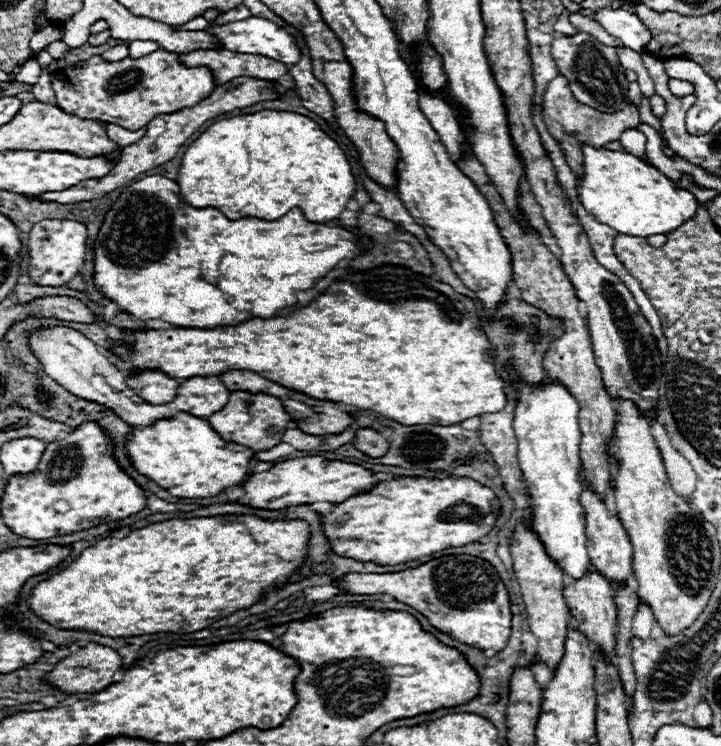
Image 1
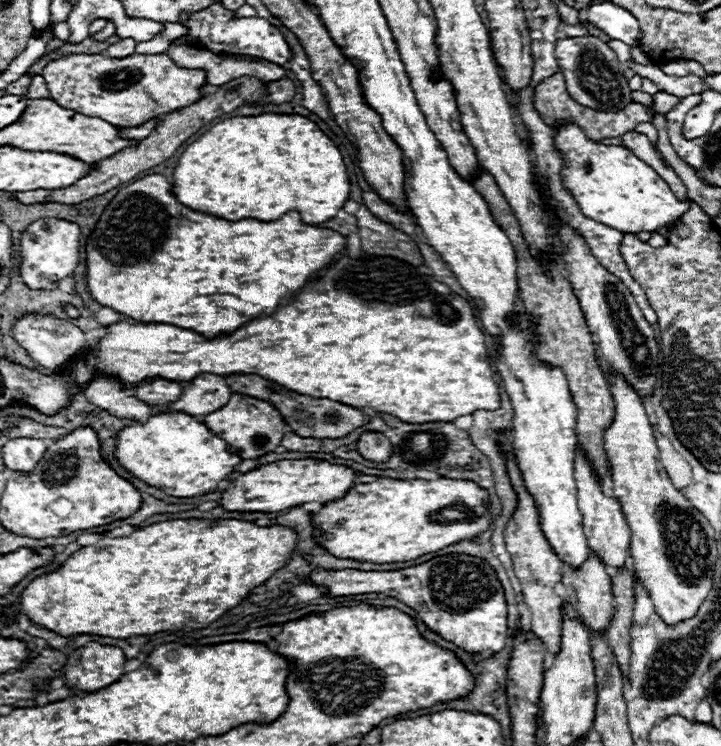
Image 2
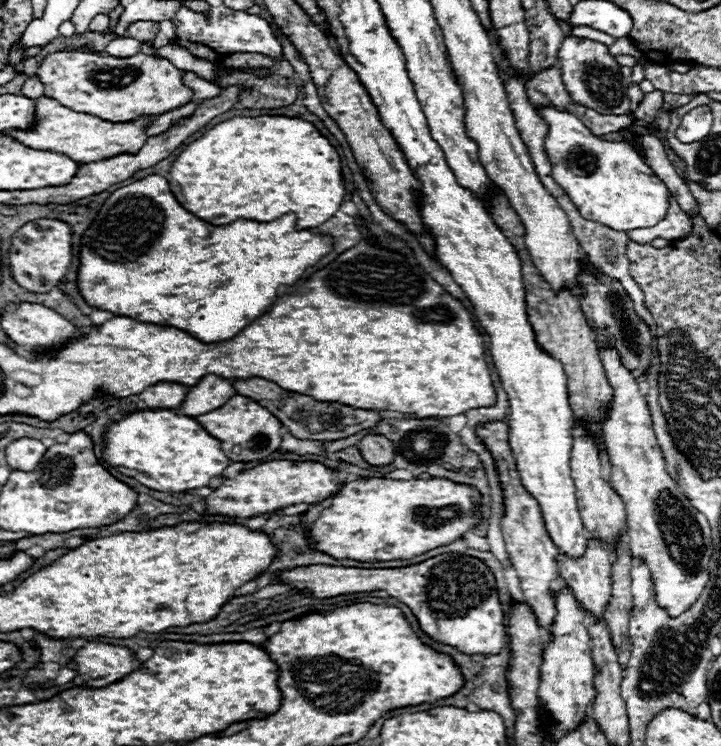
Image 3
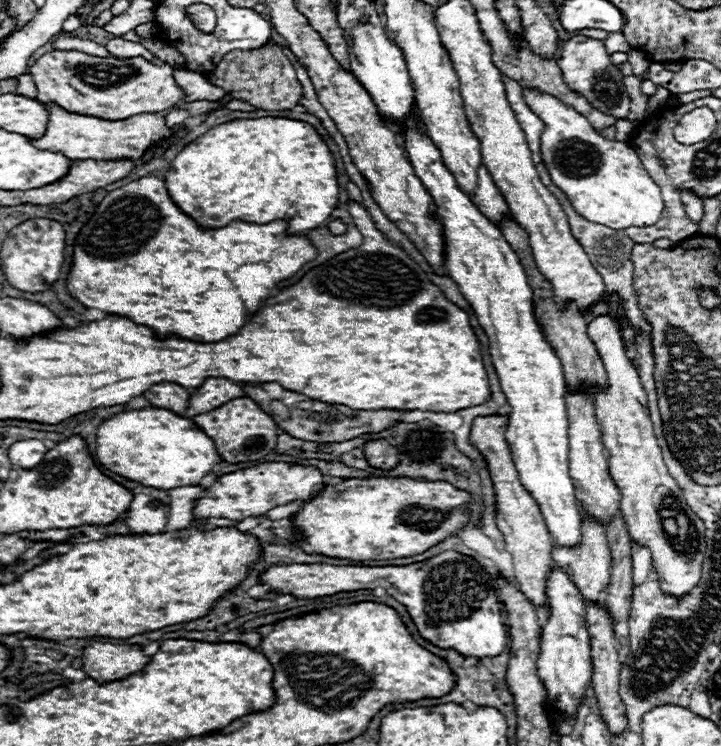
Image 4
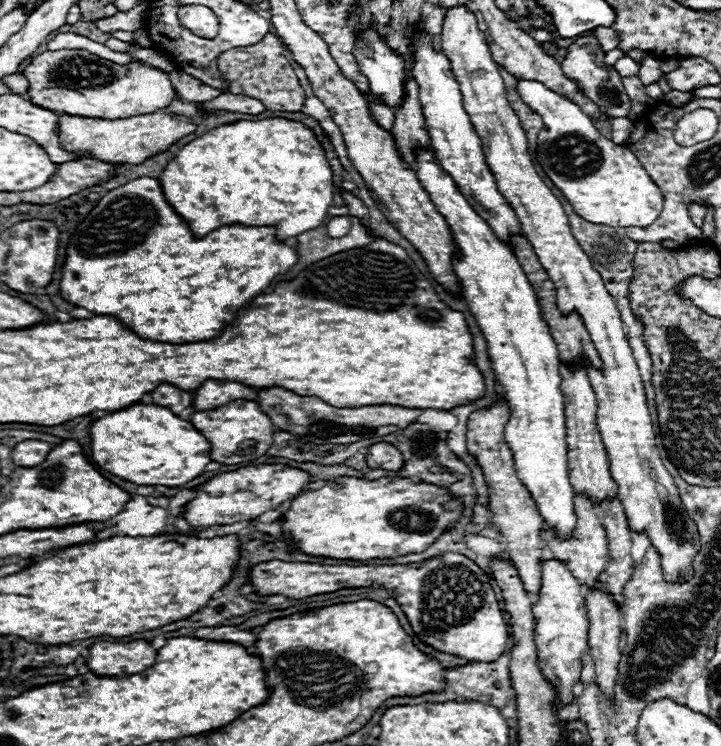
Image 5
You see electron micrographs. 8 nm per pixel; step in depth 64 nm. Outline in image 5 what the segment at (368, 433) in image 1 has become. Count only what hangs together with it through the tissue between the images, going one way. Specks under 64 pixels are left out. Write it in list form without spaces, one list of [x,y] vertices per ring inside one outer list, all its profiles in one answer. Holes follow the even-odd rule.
[[[388,442],[372,444],[366,452],[366,462],[370,468],[382,468],[382,470],[394,470],[394,472],[398,472],[404,464],[402,454]]]

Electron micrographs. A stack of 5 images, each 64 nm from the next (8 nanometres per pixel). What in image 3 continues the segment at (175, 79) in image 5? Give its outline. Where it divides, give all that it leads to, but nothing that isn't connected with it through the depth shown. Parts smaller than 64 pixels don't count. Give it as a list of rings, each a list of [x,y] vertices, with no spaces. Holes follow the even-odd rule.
[[[186,72],[184,82],[194,90],[194,100],[204,100],[204,98],[212,98],[212,96],[220,94],[220,88],[216,84],[210,84],[210,82],[202,80],[194,72]]]

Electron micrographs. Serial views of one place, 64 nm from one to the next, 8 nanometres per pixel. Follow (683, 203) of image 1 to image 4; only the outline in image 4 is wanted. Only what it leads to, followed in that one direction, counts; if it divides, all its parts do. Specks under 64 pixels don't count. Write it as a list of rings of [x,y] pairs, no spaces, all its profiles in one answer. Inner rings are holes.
[[[524,88],[524,100],[528,100],[528,106],[546,124],[542,134],[542,160],[550,178],[568,196],[580,216],[614,230],[626,230],[630,226],[644,228],[660,220],[664,212],[660,186],[650,178],[630,144],[602,138],[584,116],[554,96]]]

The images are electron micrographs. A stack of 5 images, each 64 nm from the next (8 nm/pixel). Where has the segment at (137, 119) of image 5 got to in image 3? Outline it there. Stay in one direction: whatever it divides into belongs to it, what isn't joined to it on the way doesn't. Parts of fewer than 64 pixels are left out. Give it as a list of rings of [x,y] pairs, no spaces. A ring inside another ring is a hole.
[[[42,96],[42,98],[34,100],[34,104],[36,104],[34,126],[26,128],[26,130],[12,128],[12,132],[4,132],[4,134],[12,136],[14,140],[22,142],[28,148],[60,152],[60,154],[66,154],[66,156],[70,156],[72,160],[78,160],[78,162],[96,162],[96,160],[112,158],[112,156],[126,154],[126,152],[130,152],[130,154],[138,152],[148,138],[144,134],[144,126],[150,120],[154,120],[154,118],[138,118],[136,122],[128,122],[128,124],[112,124],[112,122],[106,122],[106,120],[98,120],[98,116],[72,112],[52,98]]]

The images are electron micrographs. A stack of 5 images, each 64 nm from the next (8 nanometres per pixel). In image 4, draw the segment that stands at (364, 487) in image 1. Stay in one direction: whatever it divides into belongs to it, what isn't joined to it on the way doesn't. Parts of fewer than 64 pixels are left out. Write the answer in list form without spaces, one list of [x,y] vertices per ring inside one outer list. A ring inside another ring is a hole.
[[[264,462],[252,468],[244,468],[232,474],[220,476],[212,488],[206,490],[206,496],[196,500],[196,508],[192,514],[196,518],[228,518],[242,520],[248,516],[264,516],[268,510],[276,506],[284,506],[288,502],[306,502],[318,492],[326,488],[324,474],[314,466],[298,466],[288,462]]]

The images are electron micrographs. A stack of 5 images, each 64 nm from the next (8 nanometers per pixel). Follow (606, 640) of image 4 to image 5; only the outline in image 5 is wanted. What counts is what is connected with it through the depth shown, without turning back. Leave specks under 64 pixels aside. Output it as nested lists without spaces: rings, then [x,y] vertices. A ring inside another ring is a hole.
[[[598,584],[596,588],[592,588],[586,594],[586,612],[588,612],[588,644],[590,644],[590,652],[592,652],[592,660],[594,660],[594,674],[596,674],[596,682],[600,686],[600,690],[608,696],[614,698],[614,684],[616,684],[616,676],[618,676],[618,662],[620,662],[620,650],[618,650],[618,642],[620,642],[620,626],[622,626],[622,614],[618,610],[618,606],[614,604],[612,596],[606,594],[602,590],[602,584]]]

